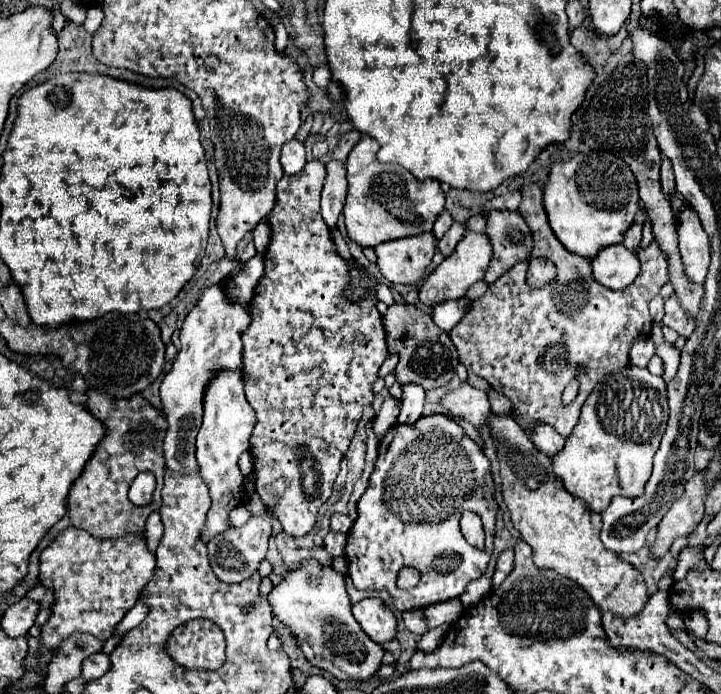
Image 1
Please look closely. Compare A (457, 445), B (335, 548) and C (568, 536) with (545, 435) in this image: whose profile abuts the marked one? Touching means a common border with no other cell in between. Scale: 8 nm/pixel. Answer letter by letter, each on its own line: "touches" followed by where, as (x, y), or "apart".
A: apart
B: apart
C: touches (537, 447)

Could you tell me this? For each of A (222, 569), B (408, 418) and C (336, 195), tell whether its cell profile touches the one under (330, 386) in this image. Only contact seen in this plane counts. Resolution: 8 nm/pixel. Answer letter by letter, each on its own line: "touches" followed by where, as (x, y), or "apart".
A: touches (272, 511)
B: apart
C: touches (320, 200)

